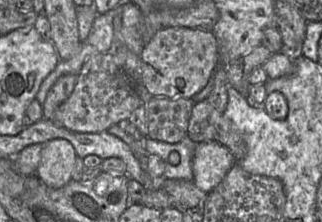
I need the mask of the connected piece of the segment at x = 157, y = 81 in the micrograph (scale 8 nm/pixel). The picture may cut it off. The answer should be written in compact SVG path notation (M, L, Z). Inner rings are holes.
M164 27L147 42L140 54L141 86L148 96L191 99L208 83L218 66L217 41L211 31Z

